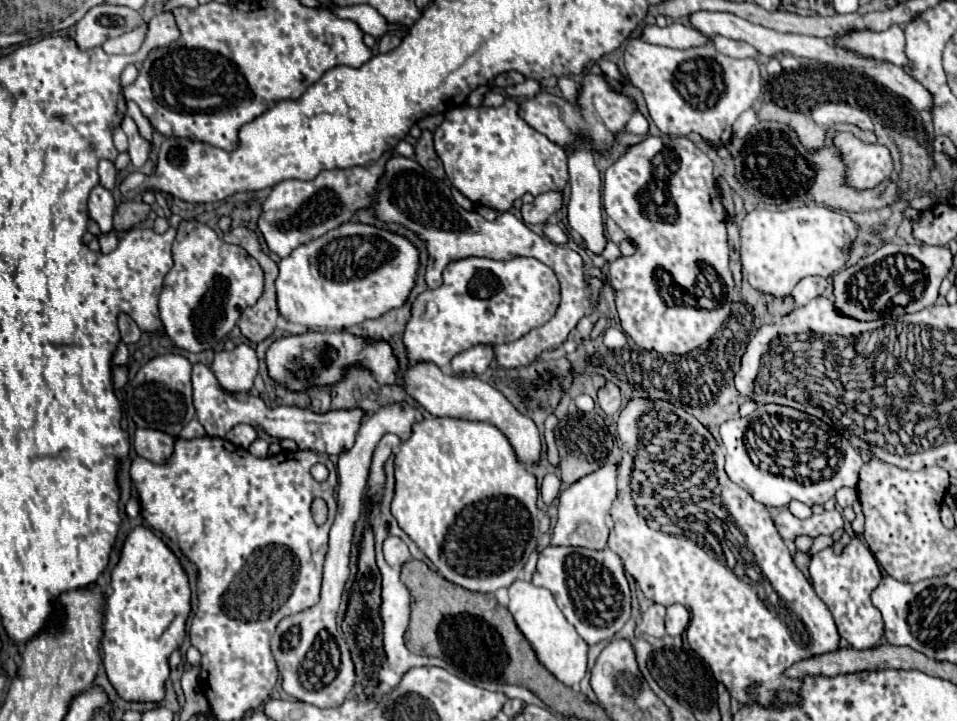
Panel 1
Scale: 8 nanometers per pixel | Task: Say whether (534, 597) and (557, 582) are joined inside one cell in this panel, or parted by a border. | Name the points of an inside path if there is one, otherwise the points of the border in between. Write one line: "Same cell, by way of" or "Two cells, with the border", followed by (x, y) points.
Two cells, with the border (542, 588), (547, 588), (552, 593), (558, 608), (562, 610), (566, 620), (576, 628), (576, 632), (589, 645)

